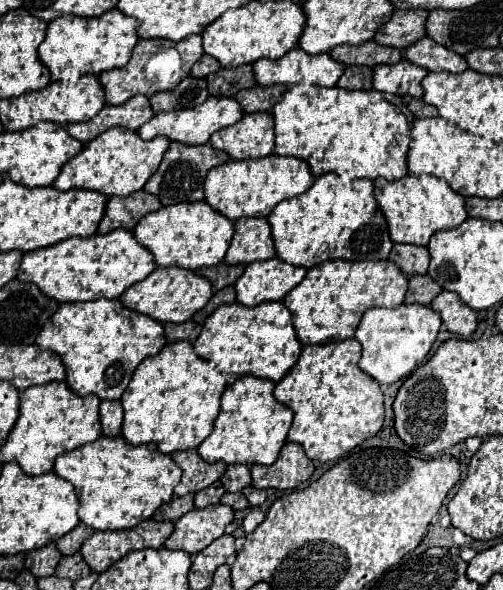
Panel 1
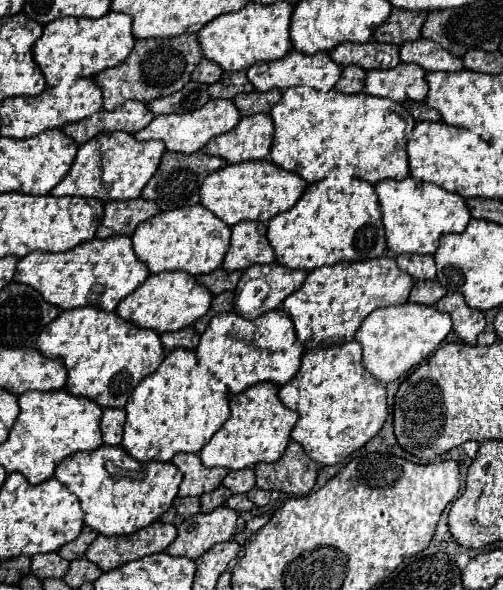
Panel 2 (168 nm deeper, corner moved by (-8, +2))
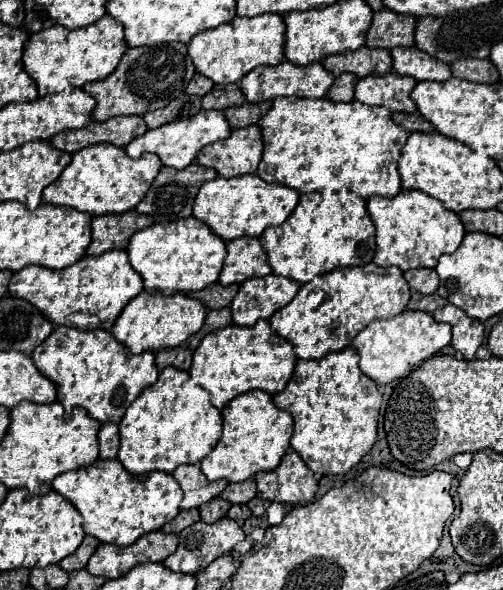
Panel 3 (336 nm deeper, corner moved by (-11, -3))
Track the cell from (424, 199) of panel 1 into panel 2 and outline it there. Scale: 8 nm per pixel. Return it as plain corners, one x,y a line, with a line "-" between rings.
407,176
405,180
385,180
375,184
375,192
379,198
379,204
383,208
383,224
385,224
385,236
387,236
387,248
389,254
435,254
439,246
439,236
447,232
463,232
467,222
471,220
469,208
465,200
459,194
449,194
449,190
441,190
441,186
433,186
431,182
421,182
413,176

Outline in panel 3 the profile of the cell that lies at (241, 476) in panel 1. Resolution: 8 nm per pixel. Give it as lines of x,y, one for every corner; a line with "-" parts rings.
246,479
244,483
230,483
222,493
222,499
226,499
228,503
236,503
236,505
244,505
250,499
256,497
256,483
252,479

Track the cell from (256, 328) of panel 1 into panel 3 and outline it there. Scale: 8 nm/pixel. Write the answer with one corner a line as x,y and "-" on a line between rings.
260,319
252,327
230,325
208,333
194,351
192,367
188,373
196,385
210,393
212,405
216,409
222,409
234,397
252,389
260,389
270,395
280,393
292,377
294,365
296,355
292,351
292,345
280,339
270,329
268,321

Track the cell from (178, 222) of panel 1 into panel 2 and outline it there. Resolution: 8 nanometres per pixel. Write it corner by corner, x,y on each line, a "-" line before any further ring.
195,204
191,208
187,206
159,212
155,218
141,222
131,240
137,258
141,258
153,274
183,270
197,276
221,268
231,242
231,226
225,226
225,222
215,218
215,214
205,210
205,206

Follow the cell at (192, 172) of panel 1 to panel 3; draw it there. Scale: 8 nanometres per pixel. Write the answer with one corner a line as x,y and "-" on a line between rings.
192,163
182,171
174,171
172,167
162,167
158,177
154,179
152,187
146,191
144,199
136,205
136,211
144,213
144,215
150,215
154,219
154,223
172,221
172,219
180,219
180,217
190,217
192,215
192,203
194,203
194,197
196,197
200,185
206,183
206,181
212,181
216,177
218,175
216,175
214,169
206,169
198,163

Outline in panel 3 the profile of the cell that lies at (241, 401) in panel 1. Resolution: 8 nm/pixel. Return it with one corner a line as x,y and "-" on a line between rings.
266,391
244,393
222,409
222,437
218,445
200,463
202,473
208,481
226,479
230,483
246,481
260,471
274,471
280,459
290,447
292,437
292,415
274,407
272,397

